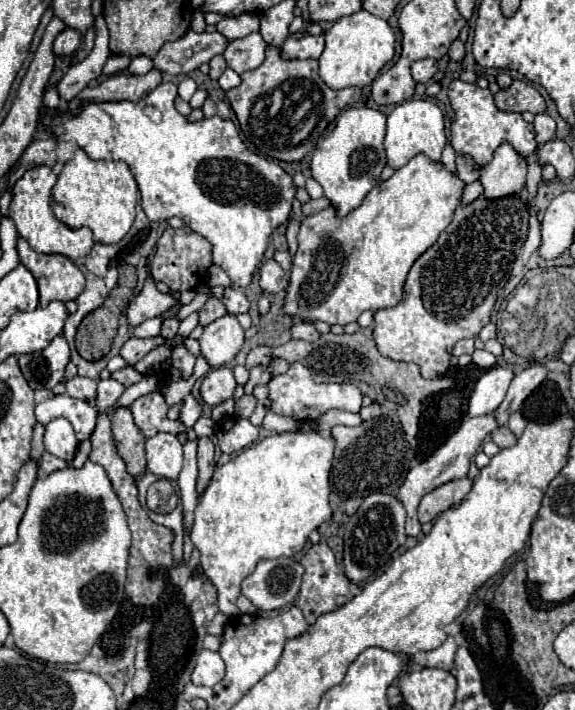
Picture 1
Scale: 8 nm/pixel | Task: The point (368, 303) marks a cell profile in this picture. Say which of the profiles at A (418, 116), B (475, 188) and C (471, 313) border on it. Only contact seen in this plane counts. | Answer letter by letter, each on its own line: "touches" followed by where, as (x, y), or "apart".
A: touches (416, 155)
B: touches (462, 194)
C: touches (412, 265)

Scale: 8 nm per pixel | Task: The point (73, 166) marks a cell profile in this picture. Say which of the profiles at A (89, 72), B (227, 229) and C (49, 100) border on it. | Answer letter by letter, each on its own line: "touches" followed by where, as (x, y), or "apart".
A: apart
B: touches (117, 160)
C: apart

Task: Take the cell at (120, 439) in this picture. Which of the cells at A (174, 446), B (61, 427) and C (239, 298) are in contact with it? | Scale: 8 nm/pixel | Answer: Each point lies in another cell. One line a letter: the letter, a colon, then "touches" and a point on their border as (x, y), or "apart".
A: touches (144, 453)
B: apart
C: apart

